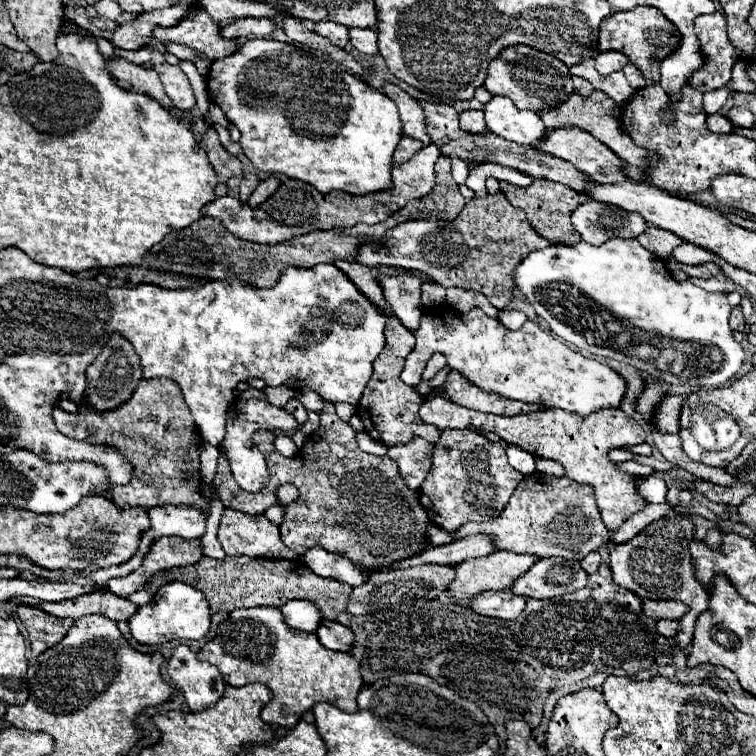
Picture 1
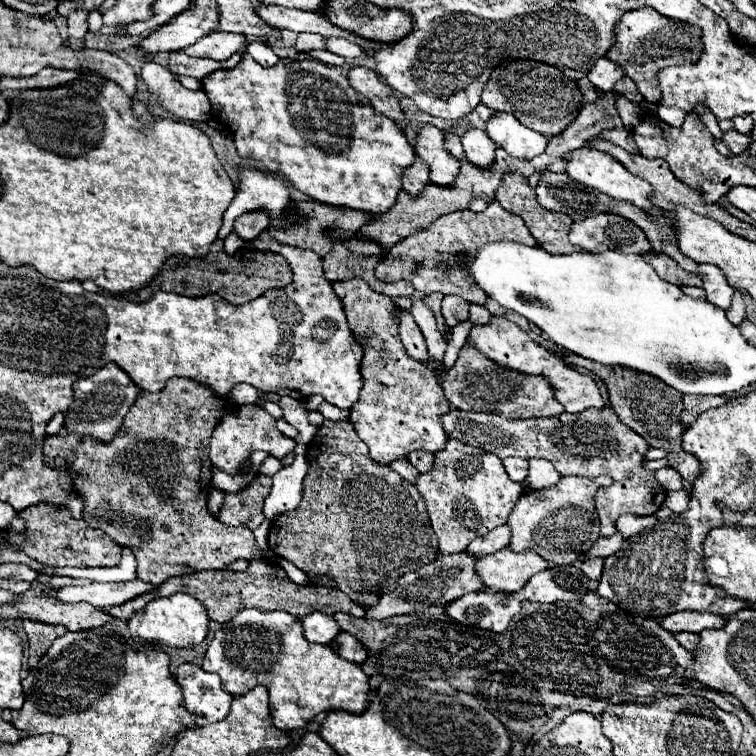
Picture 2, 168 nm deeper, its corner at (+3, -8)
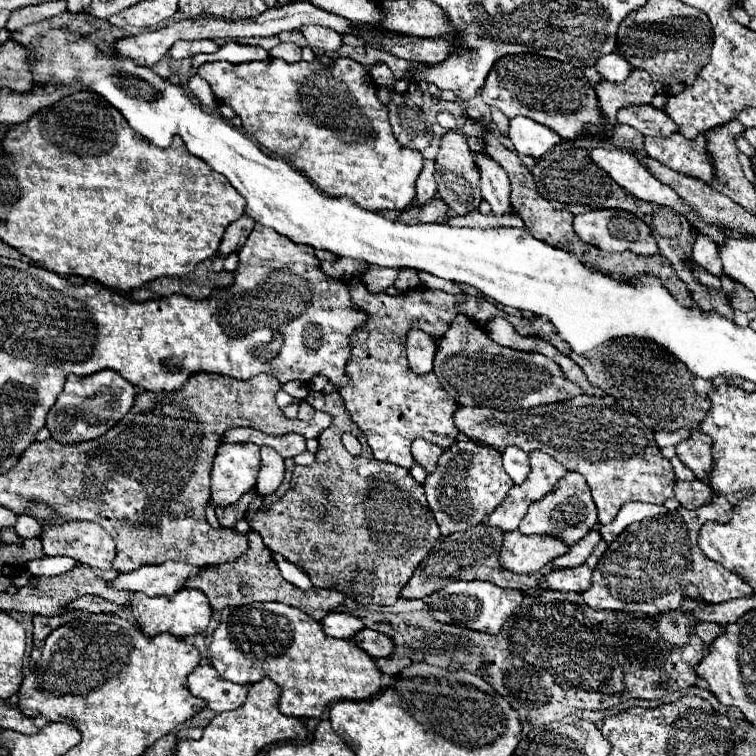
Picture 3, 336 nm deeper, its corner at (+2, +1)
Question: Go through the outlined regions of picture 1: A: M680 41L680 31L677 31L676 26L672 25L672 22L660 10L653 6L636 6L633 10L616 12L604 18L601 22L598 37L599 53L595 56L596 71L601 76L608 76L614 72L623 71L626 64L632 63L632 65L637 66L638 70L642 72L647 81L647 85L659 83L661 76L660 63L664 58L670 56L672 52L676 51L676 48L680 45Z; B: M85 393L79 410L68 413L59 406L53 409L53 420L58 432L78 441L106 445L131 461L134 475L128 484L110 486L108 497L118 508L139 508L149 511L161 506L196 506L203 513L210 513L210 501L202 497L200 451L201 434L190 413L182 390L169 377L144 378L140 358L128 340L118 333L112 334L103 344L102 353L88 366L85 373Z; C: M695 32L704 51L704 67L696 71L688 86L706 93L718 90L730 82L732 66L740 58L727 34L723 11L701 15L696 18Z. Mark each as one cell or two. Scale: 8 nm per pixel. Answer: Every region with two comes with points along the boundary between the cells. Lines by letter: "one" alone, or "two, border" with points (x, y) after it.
A: two, border (599, 52), (605, 50), (621, 51), (629, 62)
B: two, border (143, 377), (137, 383), (128, 399), (118, 407), (99, 411), (89, 405), (81, 404)
C: one

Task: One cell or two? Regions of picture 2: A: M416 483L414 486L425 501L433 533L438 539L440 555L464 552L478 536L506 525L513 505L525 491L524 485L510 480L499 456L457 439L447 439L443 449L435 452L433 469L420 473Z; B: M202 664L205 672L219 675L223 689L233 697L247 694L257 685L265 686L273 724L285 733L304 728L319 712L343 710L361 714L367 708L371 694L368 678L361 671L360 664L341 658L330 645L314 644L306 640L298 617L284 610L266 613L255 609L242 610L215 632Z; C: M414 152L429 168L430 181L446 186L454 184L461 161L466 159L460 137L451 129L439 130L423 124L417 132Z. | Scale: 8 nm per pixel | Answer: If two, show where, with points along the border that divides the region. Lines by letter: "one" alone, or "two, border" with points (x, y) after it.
A: one
B: one
C: two, border (442, 131), (444, 148), (460, 161)

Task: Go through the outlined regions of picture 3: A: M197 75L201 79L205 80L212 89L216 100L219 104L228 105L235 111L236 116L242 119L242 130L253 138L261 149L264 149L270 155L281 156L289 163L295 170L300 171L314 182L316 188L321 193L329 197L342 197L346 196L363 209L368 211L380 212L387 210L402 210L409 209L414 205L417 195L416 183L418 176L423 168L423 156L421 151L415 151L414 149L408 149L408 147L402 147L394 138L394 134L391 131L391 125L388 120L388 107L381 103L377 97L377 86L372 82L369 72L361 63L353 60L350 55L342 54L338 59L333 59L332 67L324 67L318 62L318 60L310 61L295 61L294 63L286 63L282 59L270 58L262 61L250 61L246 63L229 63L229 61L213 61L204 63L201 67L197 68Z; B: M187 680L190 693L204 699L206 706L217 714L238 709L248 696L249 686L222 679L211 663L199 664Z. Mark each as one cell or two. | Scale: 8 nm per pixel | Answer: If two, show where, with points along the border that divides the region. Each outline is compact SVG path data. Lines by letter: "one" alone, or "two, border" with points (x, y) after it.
A: one
B: one

